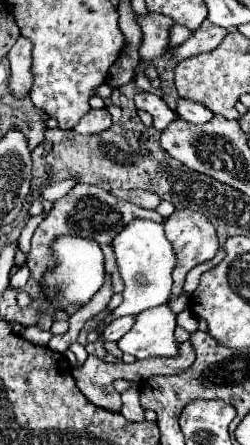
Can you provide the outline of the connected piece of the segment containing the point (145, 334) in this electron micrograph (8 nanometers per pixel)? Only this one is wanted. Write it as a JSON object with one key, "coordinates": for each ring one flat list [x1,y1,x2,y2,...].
{"coordinates":[[168,304,148,308,136,314,136,322,120,338,120,350,124,354,132,354,138,360,150,356,176,356,178,342,174,340,176,314,168,308]]}

